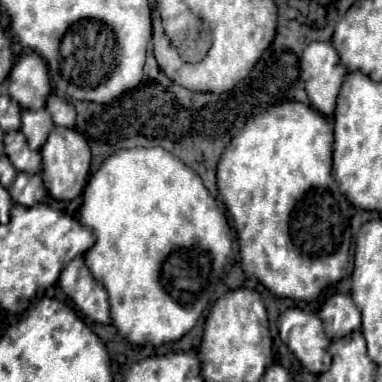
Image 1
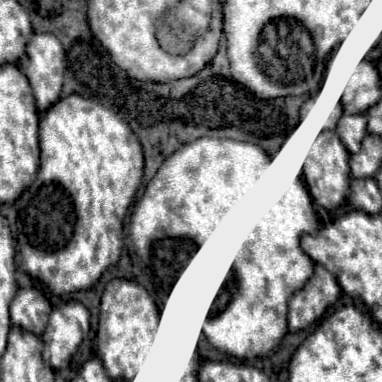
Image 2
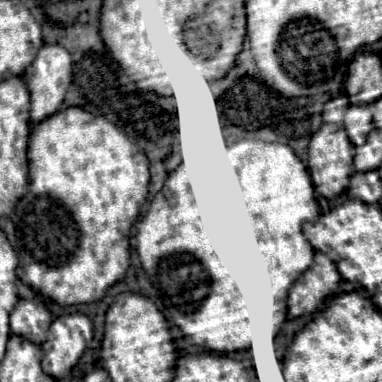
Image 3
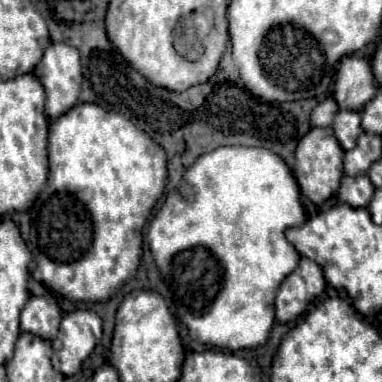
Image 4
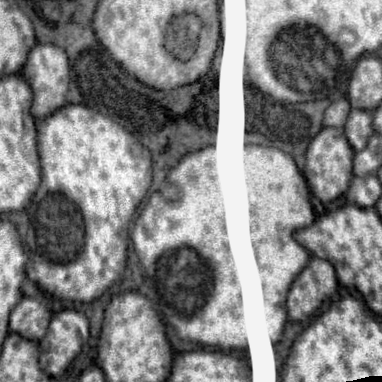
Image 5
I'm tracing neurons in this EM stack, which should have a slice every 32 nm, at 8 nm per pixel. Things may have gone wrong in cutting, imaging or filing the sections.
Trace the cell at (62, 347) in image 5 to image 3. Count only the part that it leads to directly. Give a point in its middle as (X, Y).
(70, 336)

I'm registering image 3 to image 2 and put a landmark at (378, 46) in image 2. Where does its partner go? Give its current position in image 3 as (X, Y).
(381, 37)

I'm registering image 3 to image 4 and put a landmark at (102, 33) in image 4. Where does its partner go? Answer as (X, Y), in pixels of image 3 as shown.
(96, 35)

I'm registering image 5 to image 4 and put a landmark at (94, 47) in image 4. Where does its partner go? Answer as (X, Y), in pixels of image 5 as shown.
(82, 47)

